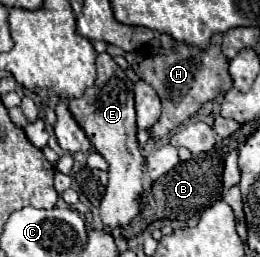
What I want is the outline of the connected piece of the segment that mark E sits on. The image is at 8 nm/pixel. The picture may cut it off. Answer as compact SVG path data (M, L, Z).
M100 53L102 67L98 67L96 83L86 89L80 99L70 101L70 111L78 125L86 131L90 143L96 151L110 163L108 169L108 187L104 199L100 201L100 219L104 231L112 233L114 227L128 225L140 213L140 195L142 195L142 163L144 157L138 151L136 143L136 111L134 111L134 83L124 75L124 71L114 63L108 53Z

